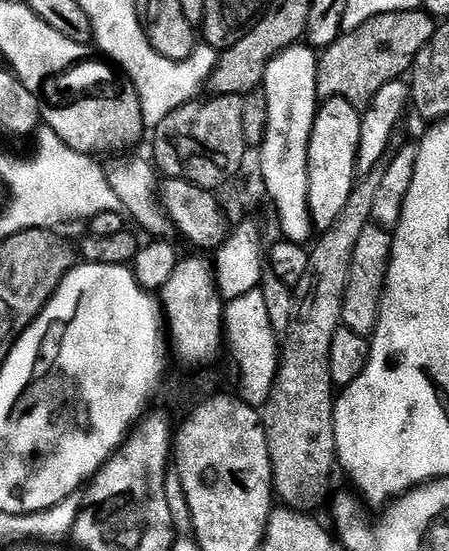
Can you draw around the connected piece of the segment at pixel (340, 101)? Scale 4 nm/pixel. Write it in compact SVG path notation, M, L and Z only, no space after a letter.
M327 98L318 107L308 144L308 208L315 231L321 232L336 224L336 216L344 212L348 196L356 181L356 156L360 148L359 107L343 98Z

